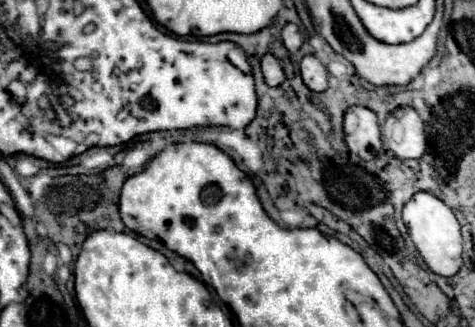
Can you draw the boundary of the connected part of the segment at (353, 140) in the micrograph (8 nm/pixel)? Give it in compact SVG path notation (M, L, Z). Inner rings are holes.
M348 107L344 113L344 139L350 153L368 161L380 151L380 129L374 111L366 107Z

